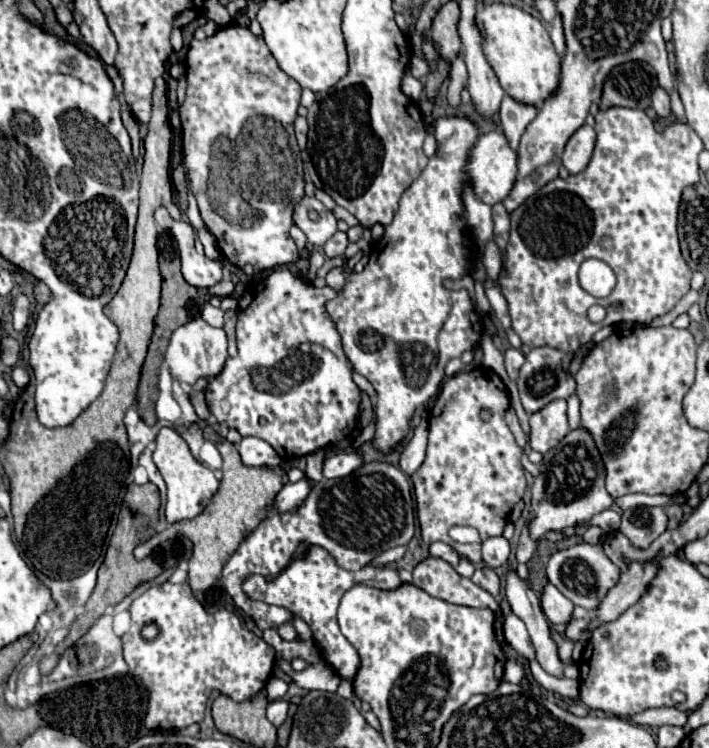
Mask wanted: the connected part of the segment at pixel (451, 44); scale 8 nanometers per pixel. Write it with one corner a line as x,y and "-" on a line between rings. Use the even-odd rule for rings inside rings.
448,1
446,5
440,7
432,21
430,37
434,41
436,51
450,63
456,53
462,49
460,45
460,35
458,35
458,19
460,19
460,7
456,1

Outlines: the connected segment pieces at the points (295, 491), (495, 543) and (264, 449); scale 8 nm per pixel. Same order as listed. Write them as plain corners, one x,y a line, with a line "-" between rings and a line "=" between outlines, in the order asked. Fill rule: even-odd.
302,479
298,483
286,483
280,489
280,493
276,495
274,509
278,513
286,513
286,511
296,509
306,499
306,495
310,493
310,487
312,487
312,481
310,479
=
490,537
482,541
482,561
488,567
492,569
500,567
502,563
506,563
508,555
510,555
510,545
504,537
=
244,437
238,445
238,453
248,467
274,467
280,465
276,451
258,437

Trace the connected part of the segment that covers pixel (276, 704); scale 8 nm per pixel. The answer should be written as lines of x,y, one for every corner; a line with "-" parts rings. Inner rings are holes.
278,699
278,701
272,701
268,705
268,719
272,725
280,727
282,721
286,719
286,713
288,713
288,703
284,699

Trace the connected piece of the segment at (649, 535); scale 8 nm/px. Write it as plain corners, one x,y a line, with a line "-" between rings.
662,507
632,509
632,517
622,517
620,533
624,533
634,547
648,547
660,533
666,531
668,517

